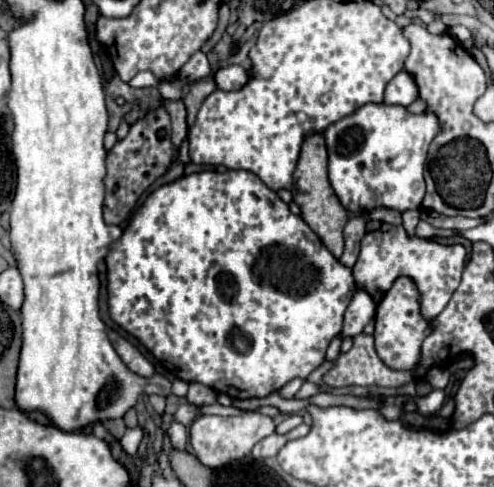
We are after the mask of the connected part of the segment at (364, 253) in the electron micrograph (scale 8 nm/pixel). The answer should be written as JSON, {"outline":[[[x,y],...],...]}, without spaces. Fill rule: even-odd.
{"outline":[[[384,223],[378,231],[364,235],[362,249],[352,273],[360,289],[370,293],[372,297],[376,293],[386,293],[398,275],[412,277],[422,293],[422,303],[420,303],[422,315],[426,319],[434,319],[446,307],[446,303],[450,301],[452,293],[460,283],[464,255],[466,255],[466,249],[460,243],[440,245],[432,239],[408,237],[402,227],[396,227],[392,231],[392,225]]]}

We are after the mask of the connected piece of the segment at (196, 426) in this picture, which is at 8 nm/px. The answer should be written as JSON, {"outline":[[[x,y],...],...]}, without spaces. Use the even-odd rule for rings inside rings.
{"outline":[[[244,413],[244,415],[234,415],[234,417],[220,417],[220,415],[202,415],[196,417],[194,423],[190,425],[190,443],[194,447],[196,457],[200,459],[202,465],[210,469],[224,467],[232,461],[244,459],[250,455],[252,447],[274,433],[274,421],[268,415],[262,413]]]}

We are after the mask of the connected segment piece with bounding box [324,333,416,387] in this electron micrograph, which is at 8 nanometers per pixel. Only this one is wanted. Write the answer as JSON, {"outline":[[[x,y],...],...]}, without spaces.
{"outline":[[[362,333],[354,337],[354,345],[348,353],[340,353],[340,357],[334,361],[334,367],[324,375],[324,381],[330,387],[346,387],[346,385],[400,387],[414,377],[416,377],[414,373],[398,373],[388,369],[374,351],[374,337]]]}

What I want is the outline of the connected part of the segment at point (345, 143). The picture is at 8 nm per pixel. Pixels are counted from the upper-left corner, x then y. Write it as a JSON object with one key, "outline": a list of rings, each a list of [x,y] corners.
{"outline":[[[370,103],[336,121],[324,131],[328,147],[330,185],[340,203],[352,213],[370,213],[380,207],[420,209],[424,197],[424,165],[428,145],[440,125],[434,113],[410,115],[404,107]]]}

